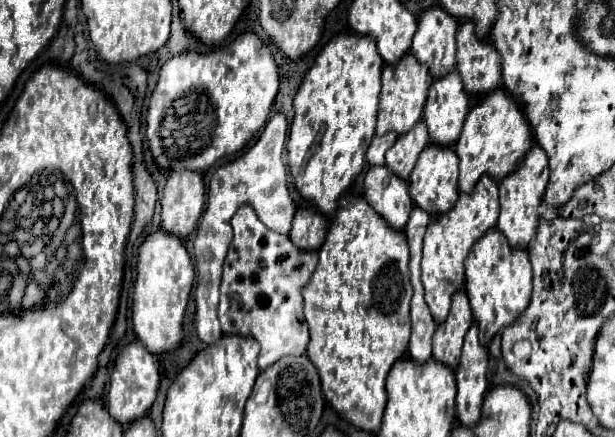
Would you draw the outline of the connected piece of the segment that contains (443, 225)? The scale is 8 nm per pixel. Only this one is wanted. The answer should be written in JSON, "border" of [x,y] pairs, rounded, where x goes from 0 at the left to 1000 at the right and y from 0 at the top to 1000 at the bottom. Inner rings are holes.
{"border":[[[784,403],[764,444],[748,444],[738,476],[725,490],[702,499],[699,522],[689,540],[689,586],[686,586],[686,650],[693,696],[706,737],[715,746],[722,741],[735,677],[751,664],[758,645],[754,627],[754,590],[764,581],[771,554],[784,545],[797,522],[810,508],[810,416],[797,403]]]}

